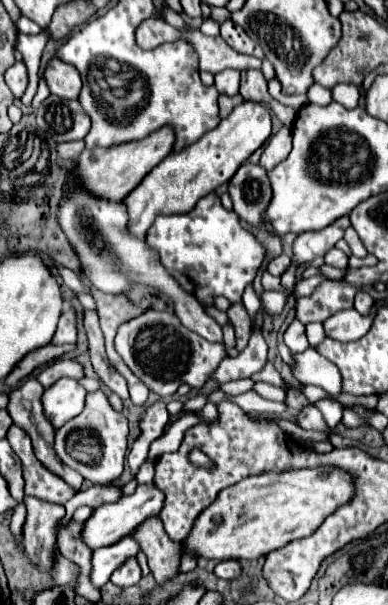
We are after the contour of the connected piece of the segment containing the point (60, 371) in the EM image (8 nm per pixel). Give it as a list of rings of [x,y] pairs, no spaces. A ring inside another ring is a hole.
[[[58,359],[58,361],[50,363],[50,365],[38,375],[38,381],[40,381],[44,387],[50,387],[50,385],[54,385],[58,379],[62,379],[62,377],[82,379],[82,377],[84,377],[84,367],[82,367],[82,363],[78,363],[76,359]]]

